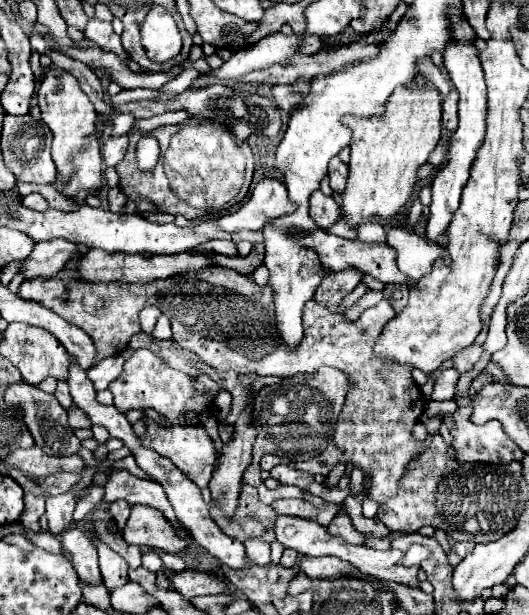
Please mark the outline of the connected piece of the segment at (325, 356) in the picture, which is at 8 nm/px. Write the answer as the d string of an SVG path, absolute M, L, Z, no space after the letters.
M68 264L68 268L64 268L60 274L52 276L52 278L24 280L18 294L50 308L52 312L56 312L70 324L76 324L78 328L82 328L94 340L94 346L96 346L96 362L94 364L98 364L100 360L104 360L108 356L120 354L128 346L130 336L138 332L138 312L146 304L166 302L166 316L172 320L172 334L174 334L172 338L178 344L188 344L186 350L198 354L202 362L210 364L216 370L236 370L242 374L282 376L282 378L298 373L314 373L324 365L336 366L336 368L344 370L350 376L350 380L354 382L354 386L346 396L338 426L334 430L334 438L322 454L318 454L312 460L298 462L299 470L328 476L336 464L340 464L340 462L352 464L354 468L360 468L364 472L364 476L370 478L368 498L382 506L386 500L390 500L398 494L400 480L408 472L408 464L412 460L416 460L434 438L432 434L428 434L428 438L424 442L420 442L412 436L412 426L418 422L420 414L424 412L424 398L422 398L420 388L412 380L412 368L396 364L396 362L380 360L374 354L374 344L380 338L382 328L386 326L386 322L390 322L396 316L396 312L388 300L380 300L376 306L366 308L360 314L360 318L354 322L346 320L344 314L330 312L326 306L322 306L314 300L308 300L304 304L304 316L302 316L304 338L299 347L293 351L284 343L278 328L276 328L276 304L274 304L276 294L270 288L270 284L258 286L252 280L252 276L244 276L232 268L224 268L224 266L208 268L206 266L200 272L182 272L182 274L164 278L164 280L152 280L148 284L120 284L120 282L80 284L74 280L70 268L72 266Z

